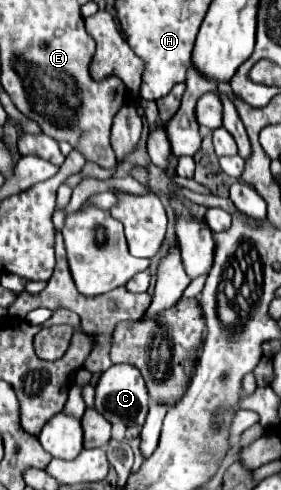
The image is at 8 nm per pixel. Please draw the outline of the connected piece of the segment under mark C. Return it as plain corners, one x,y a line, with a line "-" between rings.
114,364
96,382
96,398
94,398
94,410
100,410
100,414
110,422
116,424
118,420
126,426
138,426
142,428
144,418
148,414
148,390
144,386
142,374
130,366
130,364

